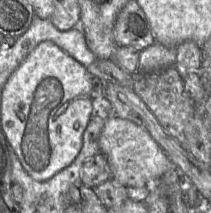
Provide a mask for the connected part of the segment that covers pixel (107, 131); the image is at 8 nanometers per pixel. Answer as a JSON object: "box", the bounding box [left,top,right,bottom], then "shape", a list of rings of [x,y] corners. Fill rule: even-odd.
{"box":[99,113,174,187],"shape":[[[113,113],[105,120],[99,137],[99,150],[109,163],[111,180],[126,187],[152,186],[174,167],[164,150],[144,128]]]}

